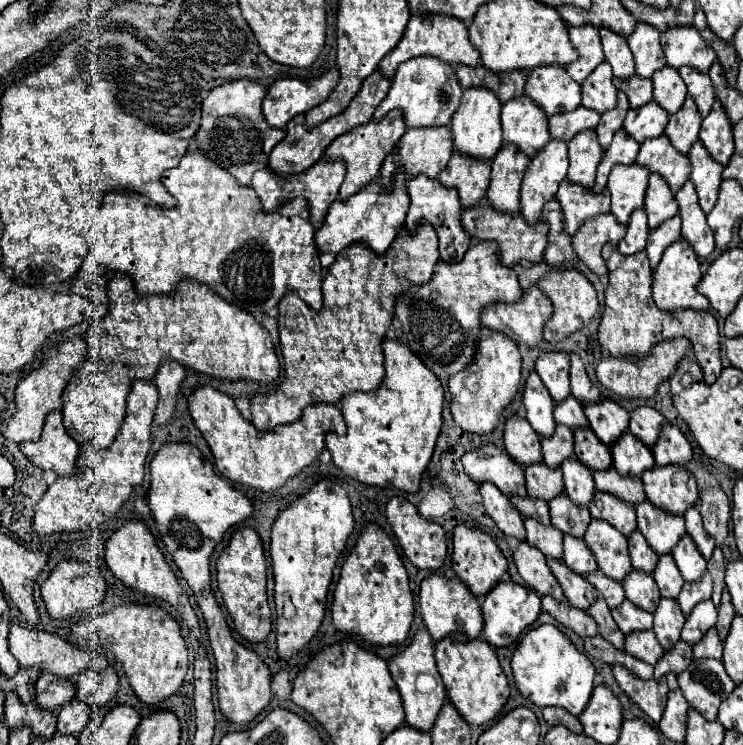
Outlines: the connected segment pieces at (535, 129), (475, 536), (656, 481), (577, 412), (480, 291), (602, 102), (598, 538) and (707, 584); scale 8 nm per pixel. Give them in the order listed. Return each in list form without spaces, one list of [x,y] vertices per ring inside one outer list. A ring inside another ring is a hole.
[[[528,96],[508,100],[502,106],[504,142],[516,144],[524,154],[534,156],[550,140],[548,116]]]
[[[458,524],[454,530],[454,548],[452,548],[452,568],[462,578],[474,596],[484,596],[496,580],[502,578],[506,572],[506,558],[498,544],[490,538],[490,534],[482,532],[480,528],[468,528],[464,524]]]
[[[658,464],[650,470],[650,472],[644,472],[642,474],[642,482],[644,482],[644,492],[646,492],[646,498],[656,504],[658,508],[664,508],[672,514],[684,514],[690,506],[696,504],[698,500],[698,490],[696,490],[696,480],[692,476],[692,472],[682,466],[678,468],[678,464],[668,464],[666,468],[658,468]]]
[[[568,396],[562,402],[556,402],[554,406],[554,418],[558,424],[564,424],[568,428],[584,428],[588,426],[586,414],[582,412],[582,406],[578,404],[578,400],[574,400],[574,396]]]
[[[476,242],[468,248],[462,262],[446,264],[438,262],[434,266],[434,274],[426,284],[412,286],[404,294],[396,298],[396,318],[402,322],[402,330],[408,338],[408,346],[412,352],[436,374],[436,376],[452,376],[466,368],[476,354],[476,342],[480,332],[480,308],[494,302],[516,302],[522,294],[516,272],[498,264],[498,244]]]
[[[602,62],[584,82],[582,82],[582,106],[596,112],[606,112],[616,108],[616,86],[612,84],[612,68]]]
[[[592,520],[584,534],[584,540],[598,558],[598,568],[606,576],[620,582],[632,570],[626,536],[608,522]]]
[[[704,572],[702,580],[686,582],[686,584],[684,584],[684,588],[682,588],[680,596],[678,596],[678,604],[680,604],[682,612],[688,616],[688,614],[692,612],[692,608],[694,608],[698,602],[710,598],[710,594],[712,594],[712,578],[710,578],[708,572]]]

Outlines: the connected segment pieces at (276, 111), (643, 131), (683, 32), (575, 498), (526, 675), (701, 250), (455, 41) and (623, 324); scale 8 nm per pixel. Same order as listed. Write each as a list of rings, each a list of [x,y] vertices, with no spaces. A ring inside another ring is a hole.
[[[330,68],[320,78],[312,78],[308,82],[300,82],[298,78],[276,80],[262,102],[262,112],[268,124],[284,128],[296,114],[318,106],[334,90],[338,78],[338,68]]]
[[[648,102],[642,108],[630,108],[624,120],[624,130],[636,140],[636,142],[644,142],[646,138],[656,138],[664,132],[666,128],[666,120],[668,120],[668,112],[660,106]]]
[[[694,26],[668,28],[662,34],[662,50],[672,68],[692,66],[700,72],[708,72],[716,60],[714,50],[702,40]]]
[[[576,456],[564,460],[560,464],[560,470],[564,474],[564,492],[572,498],[572,502],[580,506],[588,506],[594,496],[592,472],[584,464],[578,464]]]
[[[542,624],[526,632],[512,656],[512,670],[524,698],[540,708],[562,706],[574,716],[586,708],[596,676],[594,664],[552,624]]]
[[[686,182],[676,194],[676,202],[682,216],[682,238],[686,238],[694,246],[694,252],[698,256],[706,258],[714,250],[714,234],[710,232],[710,226],[706,224],[706,214],[698,204],[696,188]]]
[[[428,14],[428,16],[412,16],[408,22],[408,28],[402,36],[402,40],[398,42],[398,46],[388,52],[382,62],[380,62],[380,72],[388,78],[394,76],[398,64],[416,58],[416,56],[434,56],[440,58],[448,64],[466,64],[466,66],[476,66],[480,60],[480,52],[470,44],[470,36],[468,36],[468,28],[464,22],[460,22],[454,16],[446,16],[446,14]]]
[[[606,244],[602,256],[608,264],[608,288],[604,300],[604,314],[598,326],[598,340],[600,346],[606,348],[612,356],[632,356],[644,358],[652,346],[662,340],[686,336],[692,342],[696,360],[704,372],[706,384],[712,384],[720,372],[720,332],[718,322],[710,312],[690,312],[688,308],[680,308],[678,312],[660,312],[652,300],[650,280],[652,268],[648,264],[646,252],[638,252],[634,256],[622,256],[614,244]]]

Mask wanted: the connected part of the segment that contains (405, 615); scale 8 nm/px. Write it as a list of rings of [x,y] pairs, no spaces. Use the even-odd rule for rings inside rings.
[[[374,522],[364,524],[354,548],[342,564],[340,580],[334,590],[334,626],[370,644],[402,644],[414,618],[414,600],[408,586],[406,568],[390,536]]]

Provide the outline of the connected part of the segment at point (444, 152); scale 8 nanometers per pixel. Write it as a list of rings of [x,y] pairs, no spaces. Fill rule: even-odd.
[[[450,126],[446,128],[408,128],[404,136],[398,140],[398,144],[394,146],[394,150],[386,156],[382,170],[380,170],[380,182],[382,186],[390,188],[394,172],[400,166],[404,166],[408,176],[426,174],[430,178],[436,178],[444,170],[448,160],[452,158],[452,152],[454,152],[454,144],[450,144]]]

